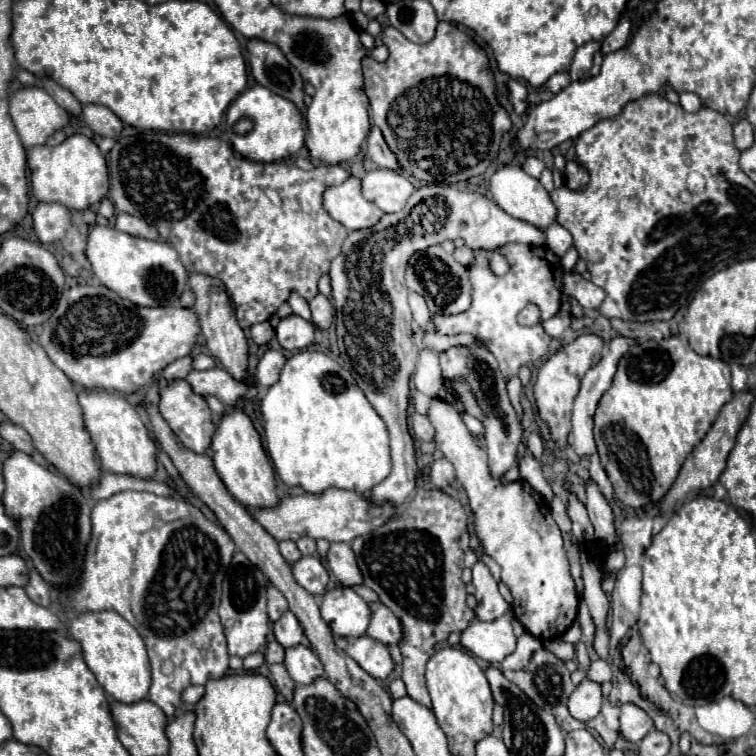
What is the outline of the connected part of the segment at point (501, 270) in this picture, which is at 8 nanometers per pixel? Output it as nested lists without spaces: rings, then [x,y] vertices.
[[[498,249],[492,251],[492,255],[490,255],[490,269],[492,269],[492,273],[496,273],[496,275],[504,275],[504,273],[508,273],[508,269],[510,269],[506,257],[504,257]]]

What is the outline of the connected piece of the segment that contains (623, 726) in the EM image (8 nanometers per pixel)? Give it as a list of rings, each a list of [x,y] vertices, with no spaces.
[[[626,703],[620,707],[620,733],[628,739],[628,741],[640,741],[652,727],[652,719],[650,715],[636,707],[634,703]]]

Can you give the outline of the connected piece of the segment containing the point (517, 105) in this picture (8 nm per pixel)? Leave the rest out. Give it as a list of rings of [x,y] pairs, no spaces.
[[[510,81],[508,83],[510,87],[510,101],[514,105],[514,111],[518,115],[524,115],[524,111],[528,109],[528,91],[526,91],[526,85],[522,81]]]

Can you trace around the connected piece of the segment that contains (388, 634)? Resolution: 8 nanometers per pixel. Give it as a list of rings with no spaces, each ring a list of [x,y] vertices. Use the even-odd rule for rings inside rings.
[[[372,603],[370,609],[372,609],[372,619],[370,619],[366,635],[370,635],[372,639],[384,645],[400,645],[404,637],[400,619],[382,603]]]

